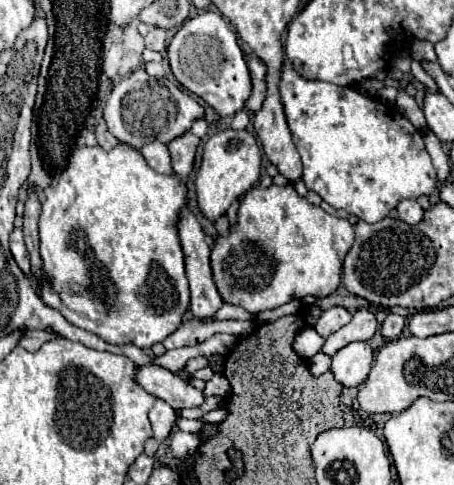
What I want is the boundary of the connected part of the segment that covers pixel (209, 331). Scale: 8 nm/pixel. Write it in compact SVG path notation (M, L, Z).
M195 318L187 324L183 324L175 334L167 336L163 346L167 350L171 348L183 348L188 346L195 346L197 343L202 343L209 336L217 333L229 333L234 336L247 336L255 330L255 322L253 321L241 321L241 320L213 320L213 322L207 322L207 324L201 324L197 322Z

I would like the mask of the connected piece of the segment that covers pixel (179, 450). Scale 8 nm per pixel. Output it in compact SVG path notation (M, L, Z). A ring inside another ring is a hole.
M177 430L177 432L171 436L169 448L171 448L171 452L173 452L175 458L187 458L187 456L191 456L193 452L197 452L199 444L201 444L201 438L199 438L197 434Z

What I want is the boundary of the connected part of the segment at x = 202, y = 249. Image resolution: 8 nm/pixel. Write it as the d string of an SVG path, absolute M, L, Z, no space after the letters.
M185 206L179 212L177 218L177 232L179 232L179 240L183 246L183 254L185 254L185 266L187 266L187 278L189 278L189 288L191 288L191 312L195 314L195 318L207 318L213 316L223 300L217 292L215 280L213 280L213 272L211 272L211 260L209 260L209 246L205 242L205 234L201 230L201 224L197 222L195 214Z

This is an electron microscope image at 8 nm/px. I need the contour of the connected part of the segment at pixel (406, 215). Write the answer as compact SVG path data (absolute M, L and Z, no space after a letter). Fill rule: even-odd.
M401 200L397 212L399 218L407 224L419 224L423 220L423 208L417 204L417 200Z

